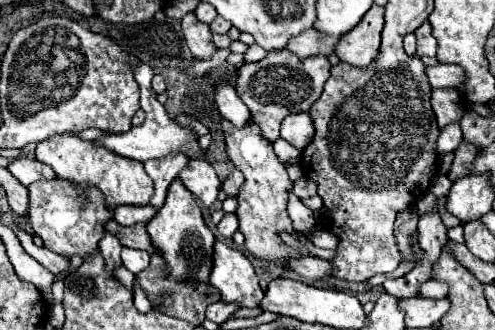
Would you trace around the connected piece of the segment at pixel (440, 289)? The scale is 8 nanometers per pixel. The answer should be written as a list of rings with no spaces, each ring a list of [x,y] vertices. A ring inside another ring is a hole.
[[[429,280],[429,282],[423,284],[423,288],[419,288],[417,296],[421,296],[421,298],[445,298],[447,296],[447,286],[443,282]]]

